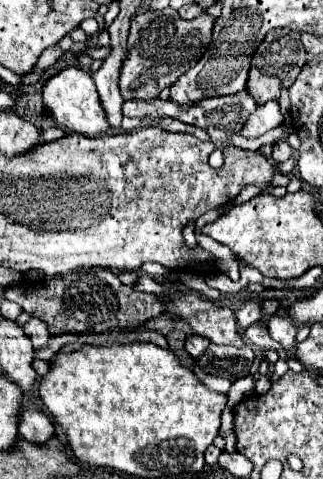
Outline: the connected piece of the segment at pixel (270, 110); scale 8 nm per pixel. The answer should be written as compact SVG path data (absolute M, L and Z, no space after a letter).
M267 101L265 105L259 105L257 111L249 117L249 123L241 129L241 135L247 139L255 139L283 123L283 115L277 101Z

